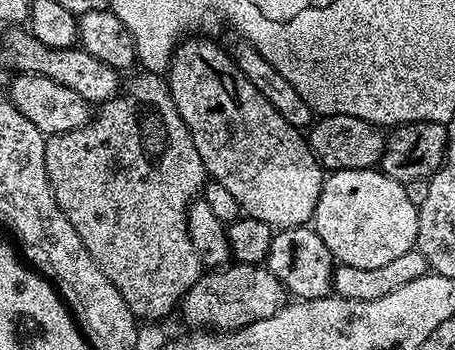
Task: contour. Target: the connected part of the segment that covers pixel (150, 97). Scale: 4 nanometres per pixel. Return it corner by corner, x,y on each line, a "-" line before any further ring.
146,70
140,71
140,76
135,76
131,81
126,81
125,91
116,94
109,100
98,105
97,114
92,115
87,125
72,132
60,132
58,136
46,137
45,146
45,170
49,174
51,193
55,195
55,201
60,210
69,218
69,226
77,230
77,238
85,242
85,250
101,266
105,278
117,286
121,298
125,298
125,306
136,318
143,322
159,322
162,316
167,316
171,311
180,307
183,295
186,294
199,281
201,265
197,258
197,250
193,250
193,242
189,240
189,226
187,225
187,207
195,203
197,197
203,191
203,185
208,183
209,177
205,166
201,162
201,154
197,154
197,146
193,146
193,138
185,126
185,122
179,116
177,106
173,102
171,92
167,88
166,79
162,75

